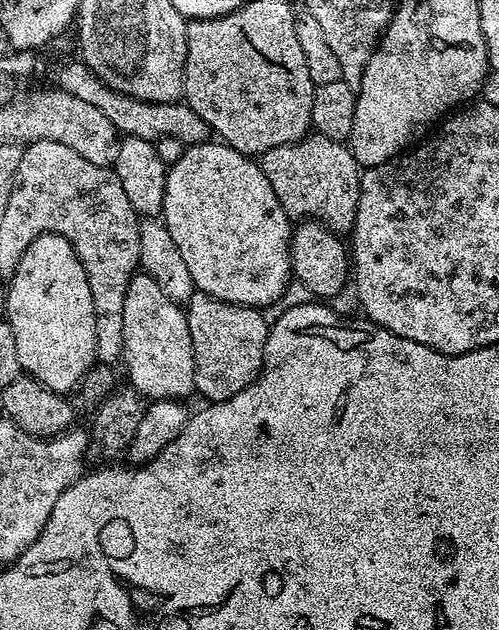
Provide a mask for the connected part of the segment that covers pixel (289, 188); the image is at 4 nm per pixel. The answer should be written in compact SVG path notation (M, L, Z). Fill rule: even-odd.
M312 131L303 141L267 149L259 154L258 164L266 179L270 179L270 187L274 187L274 195L278 195L278 203L282 203L290 219L311 219L320 222L337 235L351 234L358 207L362 166L356 162L345 142L326 139L320 133Z

